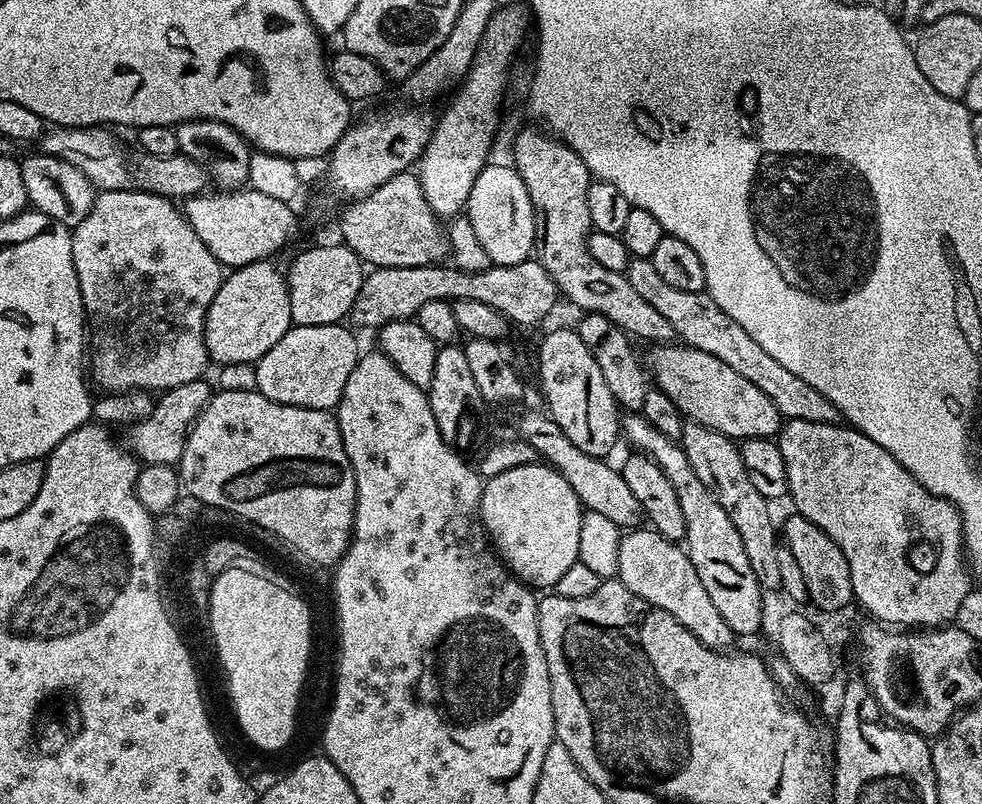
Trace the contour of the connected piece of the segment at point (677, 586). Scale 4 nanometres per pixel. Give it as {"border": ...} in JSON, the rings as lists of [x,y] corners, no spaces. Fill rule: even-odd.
{"border":[[[648,526],[625,531],[618,546],[618,578],[641,602],[666,610],[671,616],[678,618],[678,622],[686,626],[686,630],[690,630],[690,634],[694,634],[694,638],[698,638],[706,646],[717,650],[728,650],[733,647],[734,633],[730,630],[730,626],[726,626],[722,614],[718,614],[710,594],[706,594],[706,586],[702,586],[698,578],[698,570],[694,570],[687,551],[679,543],[662,538],[662,534],[653,532]]]}

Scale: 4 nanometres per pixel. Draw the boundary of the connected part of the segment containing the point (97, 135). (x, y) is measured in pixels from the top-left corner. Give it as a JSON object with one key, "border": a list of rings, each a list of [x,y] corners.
{"border":[[[52,126],[42,137],[42,150],[51,156],[70,162],[70,166],[78,166],[92,185],[102,192],[139,187],[142,192],[153,192],[159,196],[167,196],[173,202],[183,201],[189,196],[201,195],[209,187],[208,171],[189,156],[174,155],[170,158],[154,158],[150,154],[140,152],[140,169],[135,172],[128,161],[128,152],[111,136],[104,126],[90,128],[62,128]]]}

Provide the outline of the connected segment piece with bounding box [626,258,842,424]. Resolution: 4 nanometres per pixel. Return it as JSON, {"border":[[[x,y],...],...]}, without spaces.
{"border":[[[651,258],[629,259],[626,275],[630,286],[634,286],[634,291],[644,301],[650,302],[650,306],[654,306],[654,310],[658,310],[658,314],[662,314],[662,318],[670,322],[670,326],[674,326],[676,336],[683,343],[689,348],[706,350],[706,354],[714,354],[714,358],[719,358],[722,362],[726,362],[726,366],[731,366],[734,374],[742,374],[742,378],[754,382],[754,386],[758,386],[758,390],[762,390],[762,394],[766,394],[770,402],[778,406],[784,420],[841,423],[842,417],[838,406],[834,406],[834,402],[830,402],[826,394],[822,394],[822,390],[814,390],[810,382],[802,382],[802,378],[790,374],[790,370],[786,370],[782,362],[770,358],[770,354],[766,354],[766,350],[762,350],[762,346],[758,346],[758,342],[754,342],[754,338],[750,338],[750,334],[746,334],[746,330],[738,326],[738,322],[731,320],[712,301],[707,291],[691,292],[668,285],[660,277],[658,270],[654,270]]]}

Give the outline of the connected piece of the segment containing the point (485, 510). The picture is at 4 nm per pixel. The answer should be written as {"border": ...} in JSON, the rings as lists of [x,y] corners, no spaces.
{"border":[[[547,462],[514,466],[514,470],[498,474],[485,483],[480,499],[480,519],[496,555],[513,576],[536,590],[551,589],[578,563],[578,533],[584,514],[570,482]]]}

